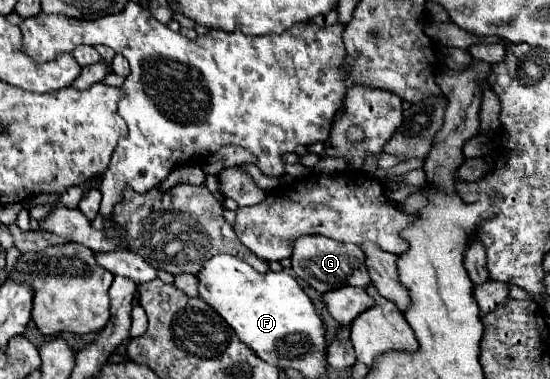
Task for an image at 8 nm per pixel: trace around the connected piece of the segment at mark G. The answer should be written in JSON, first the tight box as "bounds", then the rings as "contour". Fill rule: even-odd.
{"bounds":[290,236,370,292],"contour":[[[300,236],[294,242],[294,252],[290,256],[292,270],[300,280],[312,286],[318,292],[328,292],[338,286],[368,286],[370,276],[364,264],[362,250],[356,244],[342,244],[334,242],[324,236]]]}

